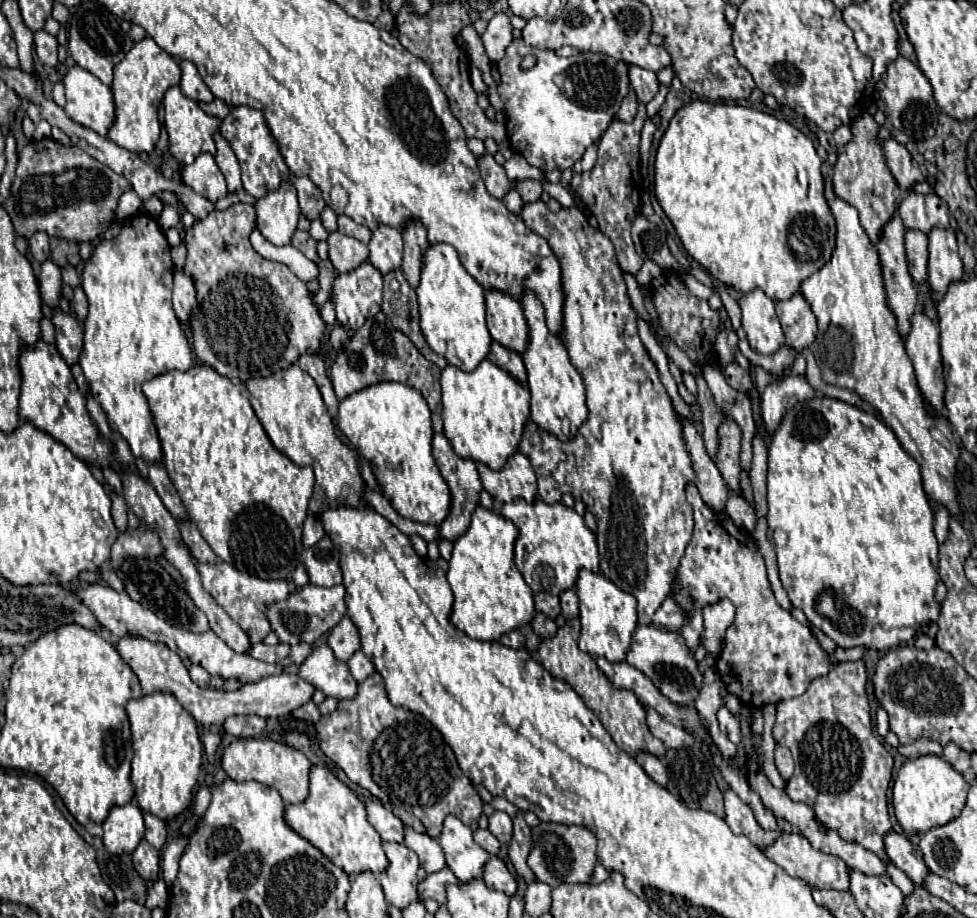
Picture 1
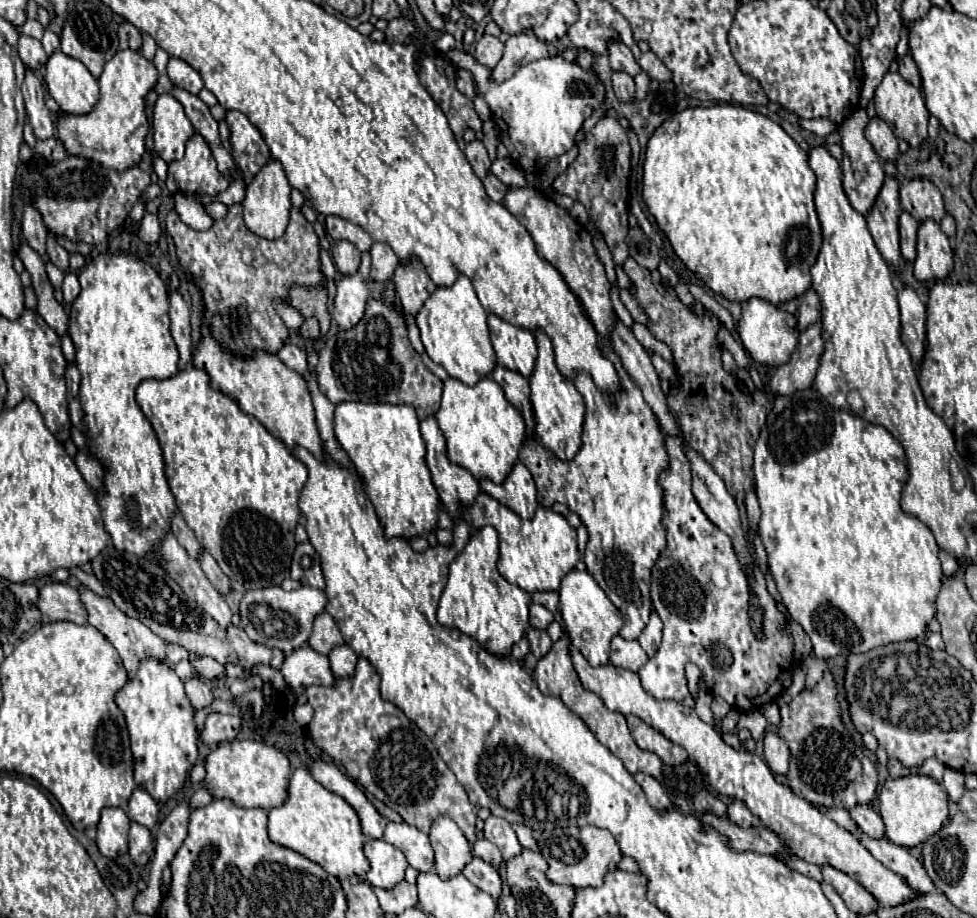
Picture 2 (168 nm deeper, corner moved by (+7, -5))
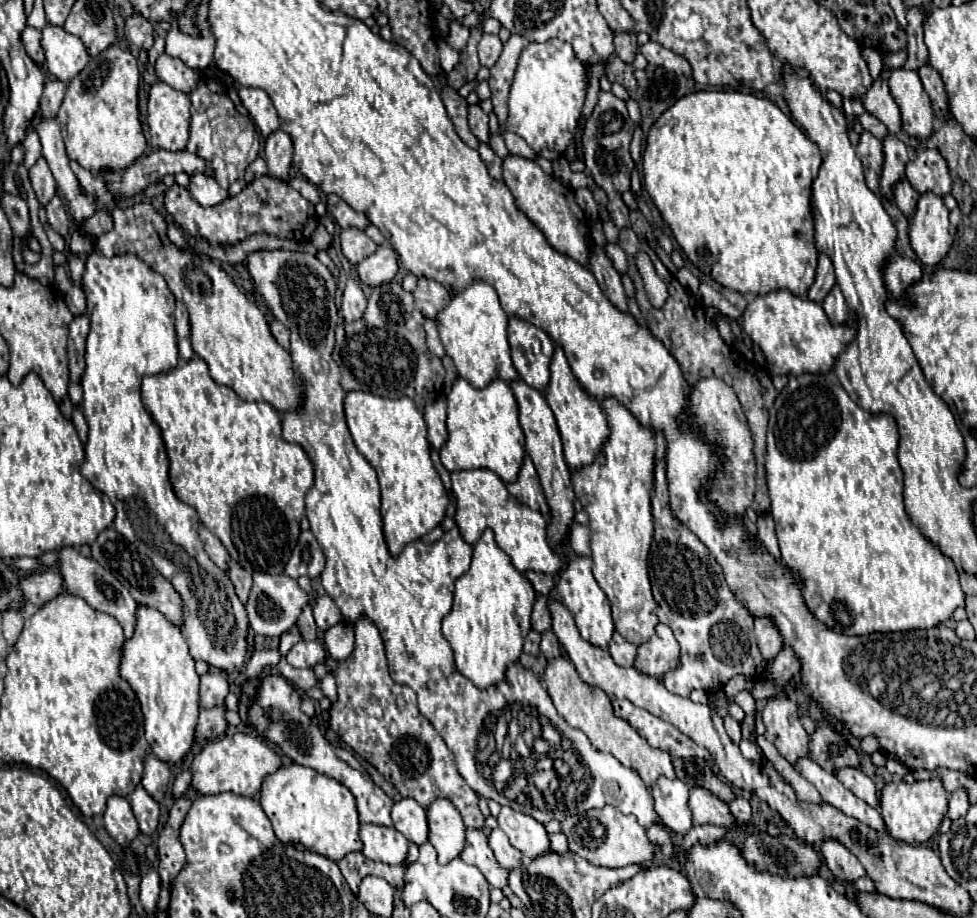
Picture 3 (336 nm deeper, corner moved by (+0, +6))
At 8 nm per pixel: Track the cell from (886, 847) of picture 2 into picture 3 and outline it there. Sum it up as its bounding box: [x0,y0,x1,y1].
[794,756,886,832]

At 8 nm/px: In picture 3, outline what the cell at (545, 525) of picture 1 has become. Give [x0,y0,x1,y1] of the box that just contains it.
[450,470,564,576]

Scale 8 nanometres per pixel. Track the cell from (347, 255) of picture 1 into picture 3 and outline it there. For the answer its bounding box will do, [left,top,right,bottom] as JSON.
[340,228,376,264]

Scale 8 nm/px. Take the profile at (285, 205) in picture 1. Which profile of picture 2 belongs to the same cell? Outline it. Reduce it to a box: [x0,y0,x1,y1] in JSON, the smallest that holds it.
[243,159,291,239]

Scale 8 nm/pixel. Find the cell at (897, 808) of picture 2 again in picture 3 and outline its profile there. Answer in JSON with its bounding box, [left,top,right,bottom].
[880,778,948,844]

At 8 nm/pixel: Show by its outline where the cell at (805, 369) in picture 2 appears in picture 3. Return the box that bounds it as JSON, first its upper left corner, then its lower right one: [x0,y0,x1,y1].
[822,286,850,326]

